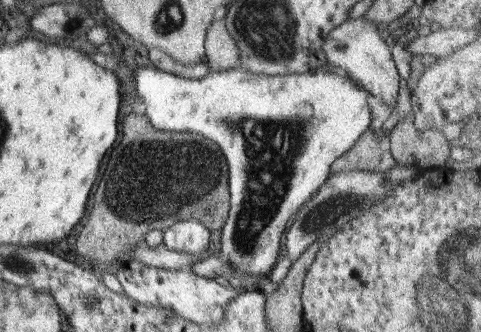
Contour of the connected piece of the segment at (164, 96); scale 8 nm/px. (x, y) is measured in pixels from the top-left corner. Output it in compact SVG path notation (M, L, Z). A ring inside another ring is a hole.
M136 68L134 72L134 82L136 82L136 94L146 104L146 119L150 120L150 124L158 130L172 130L172 132L190 132L191 134L202 135L204 138L210 139L218 144L220 150L224 152L228 166L230 166L230 211L228 220L222 229L220 238L221 251L226 254L229 262L235 268L235 271L249 274L253 276L252 280L255 285L250 288L259 287L262 281L270 276L270 272L277 263L278 250L280 250L280 237L285 234L286 222L292 218L292 214L299 211L299 208L309 201L318 189L326 182L326 179L332 174L333 162L342 156L342 153L348 152L354 144L359 142L370 128L372 123L375 123L372 118L372 112L368 107L369 92L366 92L361 86L350 79L348 74L339 70L338 72L312 70L309 73L293 73L290 75L268 75L264 73L252 73L244 69L231 69L222 72L212 72L206 74L202 78L182 78L174 74L164 72L157 68Z

